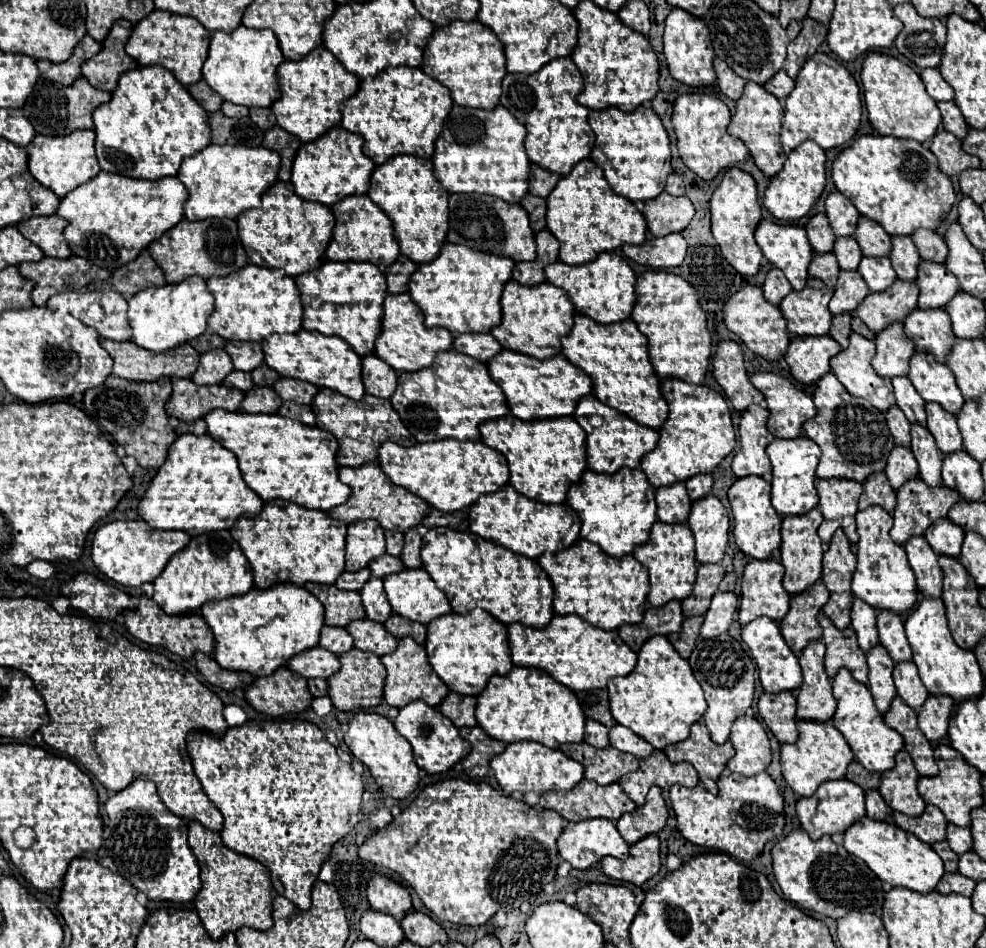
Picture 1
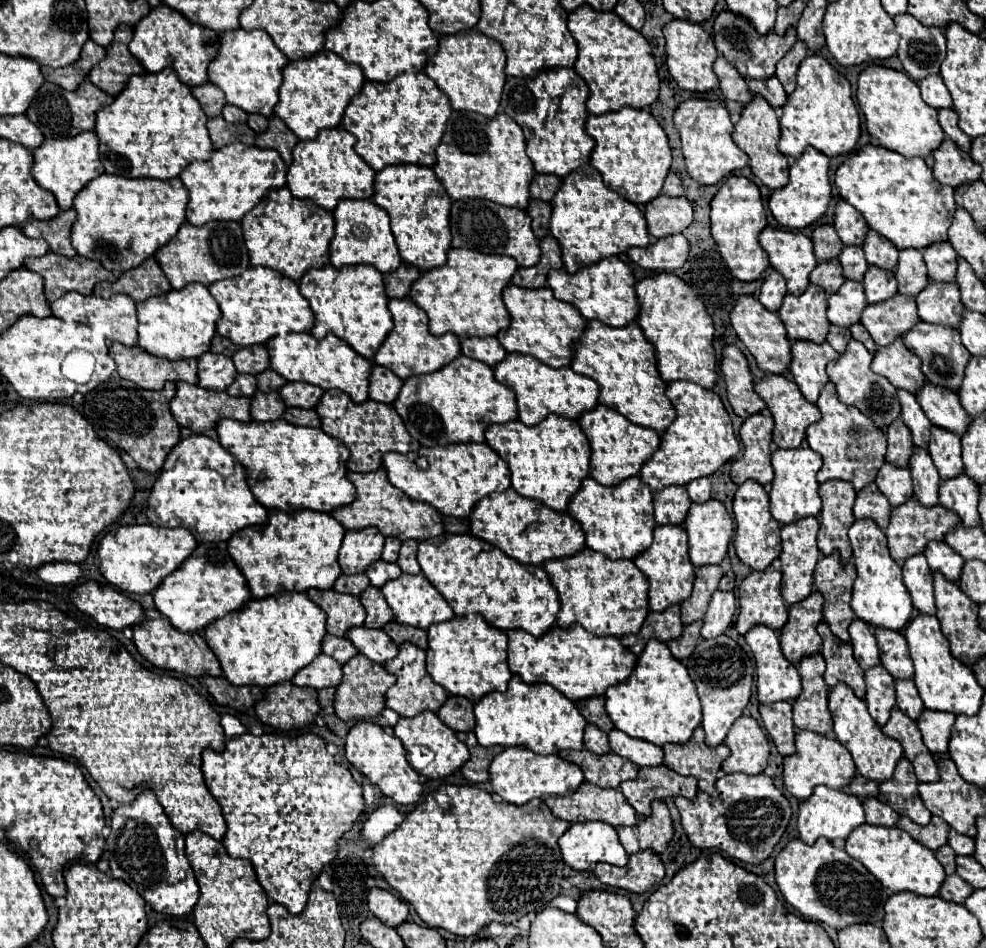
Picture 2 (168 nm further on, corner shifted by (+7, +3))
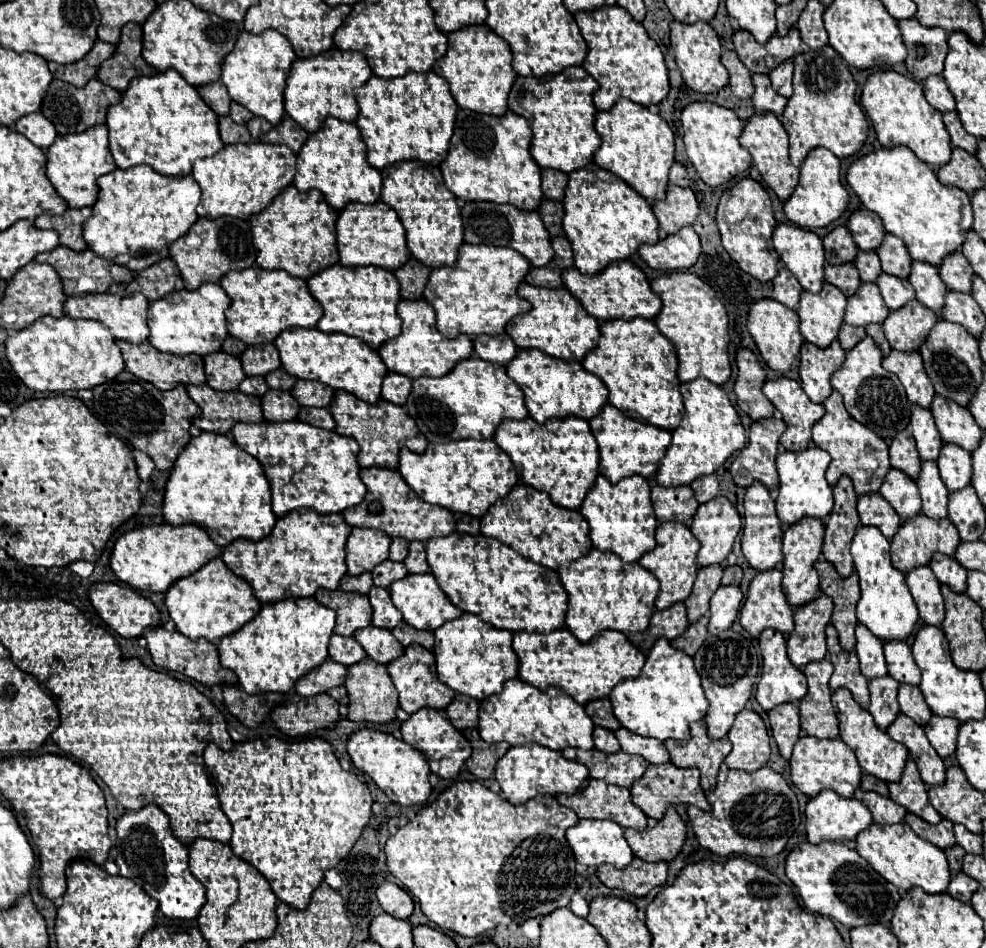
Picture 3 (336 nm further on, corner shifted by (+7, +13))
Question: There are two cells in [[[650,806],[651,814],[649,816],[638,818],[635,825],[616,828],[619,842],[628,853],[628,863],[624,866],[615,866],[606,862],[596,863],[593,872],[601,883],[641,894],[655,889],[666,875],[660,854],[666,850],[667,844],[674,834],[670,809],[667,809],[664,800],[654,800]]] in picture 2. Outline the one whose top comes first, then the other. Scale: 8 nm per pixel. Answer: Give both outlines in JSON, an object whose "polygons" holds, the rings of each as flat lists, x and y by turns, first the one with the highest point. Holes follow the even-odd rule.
{"polygons":[[[654,800,650,806,649,816,638,818,635,825,616,828,619,842,628,855,647,848,662,854,673,837,670,809,667,809,664,800]],[[649,848,628,855,628,863,624,866,596,863,593,872,601,883,635,894,655,889,666,875,660,854]]]}

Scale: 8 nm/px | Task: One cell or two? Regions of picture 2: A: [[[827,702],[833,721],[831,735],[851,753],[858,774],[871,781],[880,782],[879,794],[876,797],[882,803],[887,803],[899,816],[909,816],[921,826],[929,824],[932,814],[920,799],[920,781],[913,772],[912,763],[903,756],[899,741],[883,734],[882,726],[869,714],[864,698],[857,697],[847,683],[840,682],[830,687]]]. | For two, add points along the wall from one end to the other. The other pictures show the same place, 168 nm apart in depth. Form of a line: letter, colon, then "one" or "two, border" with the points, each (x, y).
A: two, border (904, 756), (896, 763), (890, 777), (880, 782)

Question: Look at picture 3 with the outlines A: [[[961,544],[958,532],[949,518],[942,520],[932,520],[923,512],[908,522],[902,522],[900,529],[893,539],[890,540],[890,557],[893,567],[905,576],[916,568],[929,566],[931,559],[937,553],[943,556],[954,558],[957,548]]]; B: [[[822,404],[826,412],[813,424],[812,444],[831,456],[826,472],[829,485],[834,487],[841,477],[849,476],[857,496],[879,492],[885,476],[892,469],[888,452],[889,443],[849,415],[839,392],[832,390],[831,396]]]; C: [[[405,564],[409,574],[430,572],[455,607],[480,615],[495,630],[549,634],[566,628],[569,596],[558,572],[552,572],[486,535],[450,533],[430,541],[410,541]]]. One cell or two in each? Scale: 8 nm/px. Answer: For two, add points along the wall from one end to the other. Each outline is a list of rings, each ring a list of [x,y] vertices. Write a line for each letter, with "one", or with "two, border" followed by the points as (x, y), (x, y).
A: one
B: one
C: two, border (424, 543), (426, 561), (430, 571)

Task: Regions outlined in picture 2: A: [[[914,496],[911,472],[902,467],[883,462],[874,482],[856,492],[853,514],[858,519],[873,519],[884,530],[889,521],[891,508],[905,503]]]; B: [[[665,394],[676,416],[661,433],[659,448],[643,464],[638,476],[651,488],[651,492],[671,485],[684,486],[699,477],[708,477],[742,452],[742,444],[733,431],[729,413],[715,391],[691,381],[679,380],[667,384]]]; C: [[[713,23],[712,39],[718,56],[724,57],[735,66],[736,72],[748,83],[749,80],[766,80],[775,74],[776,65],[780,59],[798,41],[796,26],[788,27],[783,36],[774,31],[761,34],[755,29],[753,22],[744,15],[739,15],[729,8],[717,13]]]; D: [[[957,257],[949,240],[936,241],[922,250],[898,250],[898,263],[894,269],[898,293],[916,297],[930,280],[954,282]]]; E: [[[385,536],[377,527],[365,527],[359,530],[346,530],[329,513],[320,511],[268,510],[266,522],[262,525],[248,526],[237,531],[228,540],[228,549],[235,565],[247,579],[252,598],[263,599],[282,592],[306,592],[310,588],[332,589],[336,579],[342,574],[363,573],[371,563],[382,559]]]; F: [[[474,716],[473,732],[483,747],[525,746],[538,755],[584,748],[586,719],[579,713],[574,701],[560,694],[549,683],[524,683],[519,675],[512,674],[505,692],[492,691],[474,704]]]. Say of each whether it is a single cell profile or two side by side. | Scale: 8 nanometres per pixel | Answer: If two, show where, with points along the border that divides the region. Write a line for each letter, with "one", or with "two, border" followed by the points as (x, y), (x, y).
A: two, border (874, 481), (880, 492), (892, 506)
B: one
C: one
D: two, border (922, 250), (922, 259), (927, 269), (927, 276), (930, 279)
E: two, border (345, 529), (337, 552), (337, 562), (342, 573)
F: one

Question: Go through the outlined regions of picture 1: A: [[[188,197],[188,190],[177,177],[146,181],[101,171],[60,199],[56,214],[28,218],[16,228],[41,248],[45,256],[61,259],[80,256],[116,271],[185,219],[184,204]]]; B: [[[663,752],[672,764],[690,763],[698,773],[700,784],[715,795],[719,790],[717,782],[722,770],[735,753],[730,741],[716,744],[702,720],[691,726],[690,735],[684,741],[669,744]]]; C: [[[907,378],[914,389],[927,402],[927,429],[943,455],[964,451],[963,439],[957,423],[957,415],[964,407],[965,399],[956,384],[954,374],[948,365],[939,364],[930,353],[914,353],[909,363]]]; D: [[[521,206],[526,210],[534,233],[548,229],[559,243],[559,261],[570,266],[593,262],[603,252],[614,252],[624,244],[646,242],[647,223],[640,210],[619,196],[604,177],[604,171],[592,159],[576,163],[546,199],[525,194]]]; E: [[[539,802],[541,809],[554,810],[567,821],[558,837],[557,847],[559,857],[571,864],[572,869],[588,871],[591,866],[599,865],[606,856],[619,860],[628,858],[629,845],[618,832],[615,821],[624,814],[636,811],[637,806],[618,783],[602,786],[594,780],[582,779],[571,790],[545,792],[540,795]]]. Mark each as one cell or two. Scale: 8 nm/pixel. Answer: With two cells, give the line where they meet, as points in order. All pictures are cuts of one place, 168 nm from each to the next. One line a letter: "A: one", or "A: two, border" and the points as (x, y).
A: two, border (55, 214), (62, 217), (66, 222), (62, 236), (69, 246), (72, 255)
B: one
C: two, border (927, 403), (935, 402), (956, 417)
D: two, border (546, 199), (545, 222), (547, 228)
E: two, border (614, 821), (604, 817), (595, 817), (567, 823)

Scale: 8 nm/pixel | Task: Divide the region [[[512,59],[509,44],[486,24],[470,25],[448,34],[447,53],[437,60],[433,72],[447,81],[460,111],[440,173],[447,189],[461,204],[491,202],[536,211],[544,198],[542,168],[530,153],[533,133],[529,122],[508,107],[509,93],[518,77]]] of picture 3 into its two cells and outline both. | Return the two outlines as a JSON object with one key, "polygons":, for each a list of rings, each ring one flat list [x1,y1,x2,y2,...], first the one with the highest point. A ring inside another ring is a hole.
{"polygons":[[[486,24,470,25,448,34,447,53,437,60,433,72,447,81,458,107,500,118,510,112,509,93,518,77,513,70,512,59,509,44]],[[462,109,458,112,449,154,440,164,444,184,459,203,491,202,536,211,544,198,542,168,531,156,533,133,529,122,516,113,500,118]]]}

